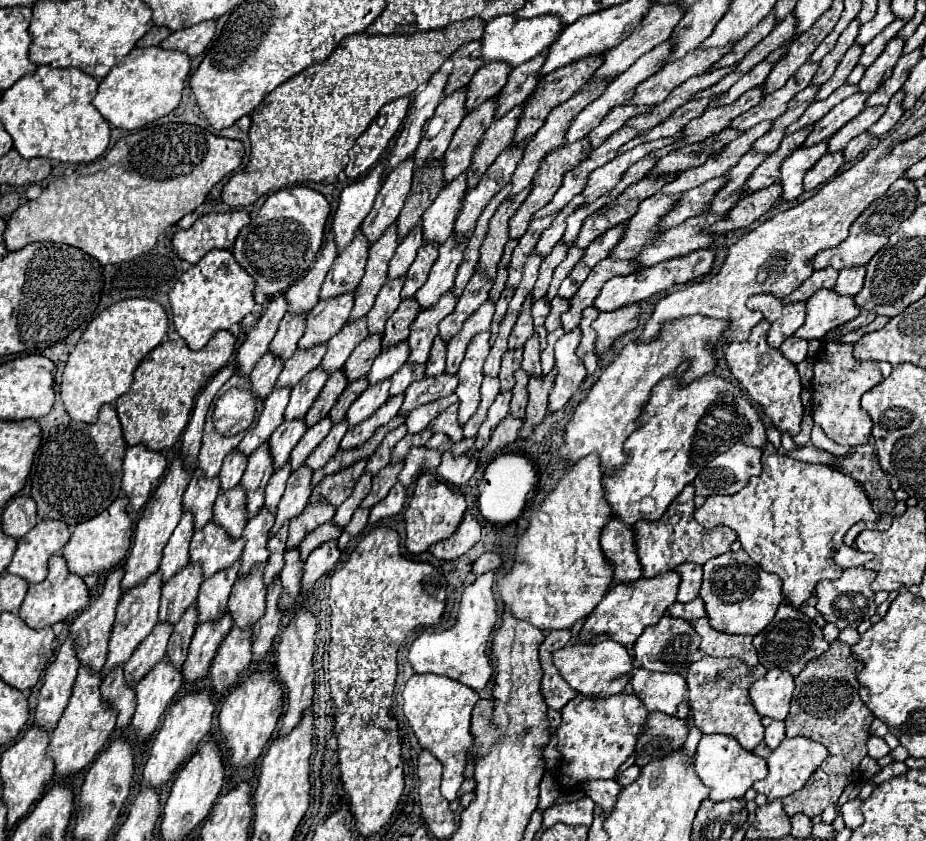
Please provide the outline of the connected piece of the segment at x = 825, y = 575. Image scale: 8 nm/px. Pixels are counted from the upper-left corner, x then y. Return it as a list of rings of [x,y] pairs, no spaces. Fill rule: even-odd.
[[[770,443],[762,451],[762,475],[752,477],[750,483],[738,491],[736,495],[710,495],[702,507],[694,511],[694,519],[704,529],[714,529],[718,525],[726,525],[736,531],[742,549],[768,573],[776,573],[782,579],[782,595],[788,603],[798,609],[806,599],[812,597],[814,587],[822,579],[836,579],[842,569],[834,565],[834,551],[840,549],[846,531],[860,521],[876,521],[876,513],[872,505],[868,505],[868,497],[844,477],[844,473],[836,473],[828,469],[828,465],[820,463],[802,463],[784,453],[778,453]]]

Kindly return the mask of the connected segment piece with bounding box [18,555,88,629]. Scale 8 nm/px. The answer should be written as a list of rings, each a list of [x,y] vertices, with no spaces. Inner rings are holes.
[[[52,555],[48,561],[48,577],[42,583],[30,585],[26,599],[20,605],[18,615],[26,621],[28,627],[42,629],[46,625],[64,621],[68,615],[82,611],[86,605],[88,605],[88,587],[82,581],[82,577],[68,573],[68,567],[66,567],[66,561],[62,559],[62,555]]]

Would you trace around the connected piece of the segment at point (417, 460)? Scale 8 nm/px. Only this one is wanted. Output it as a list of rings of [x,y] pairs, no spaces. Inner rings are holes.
[[[410,447],[406,459],[404,459],[404,469],[398,475],[398,481],[404,483],[404,487],[410,487],[418,475],[434,471],[440,465],[442,453],[438,449],[428,449],[428,447]]]

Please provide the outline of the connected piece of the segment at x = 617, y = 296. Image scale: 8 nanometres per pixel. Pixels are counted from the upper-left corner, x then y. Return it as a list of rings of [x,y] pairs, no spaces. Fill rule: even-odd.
[[[700,249],[700,251],[694,251],[690,255],[684,255],[684,257],[678,257],[678,259],[672,259],[672,261],[664,261],[660,265],[654,265],[654,267],[646,267],[642,269],[640,273],[632,273],[632,275],[626,275],[626,277],[614,277],[612,281],[608,281],[598,299],[594,301],[594,305],[600,309],[600,311],[616,311],[618,307],[624,307],[628,303],[638,303],[654,293],[662,293],[666,289],[670,289],[672,285],[676,283],[688,283],[688,281],[694,281],[702,275],[708,275],[712,271],[712,265],[714,265],[714,251],[710,249]]]

